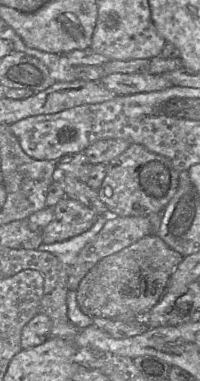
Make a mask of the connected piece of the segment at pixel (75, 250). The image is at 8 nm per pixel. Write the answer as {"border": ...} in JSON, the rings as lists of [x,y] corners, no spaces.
{"border":[[[99,216],[94,225],[83,234],[63,242],[53,244],[42,243],[37,250],[50,252],[56,256],[66,267],[70,267],[75,263],[80,251],[100,232],[104,225],[105,218],[106,217]]]}

